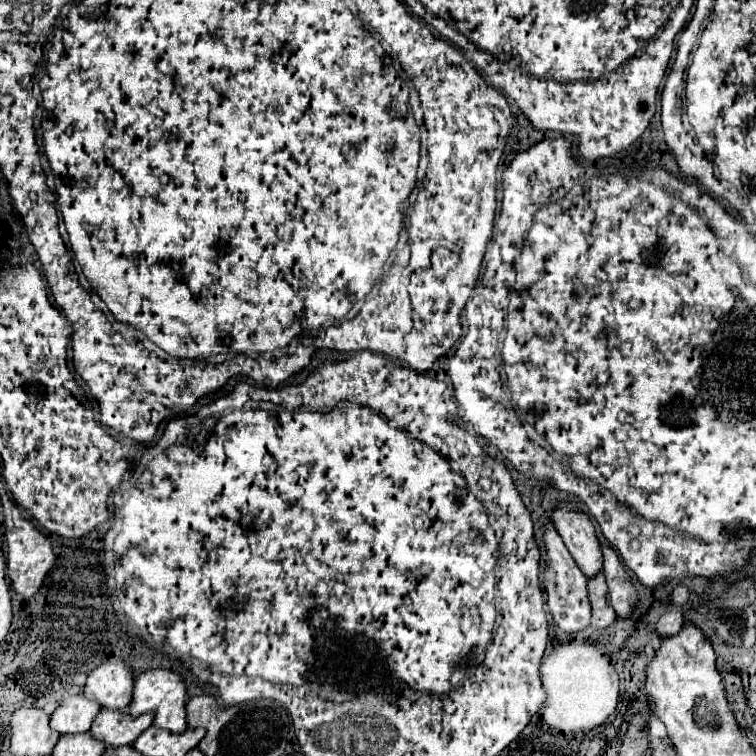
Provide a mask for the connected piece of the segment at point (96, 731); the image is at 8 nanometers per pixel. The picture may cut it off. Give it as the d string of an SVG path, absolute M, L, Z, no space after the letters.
M101 709L91 725L91 735L109 747L131 745L141 731L153 723L153 715L145 713L141 717L131 717L127 711L107 711Z

